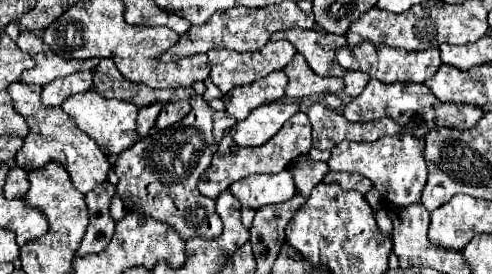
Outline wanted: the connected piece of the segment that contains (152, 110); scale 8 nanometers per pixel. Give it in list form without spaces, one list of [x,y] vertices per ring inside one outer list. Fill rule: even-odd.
[[[156,103],[156,105],[148,105],[148,107],[142,107],[138,111],[138,119],[136,119],[136,125],[138,125],[138,137],[146,137],[146,133],[150,131],[150,127],[154,125],[158,113],[160,113],[162,105]]]

